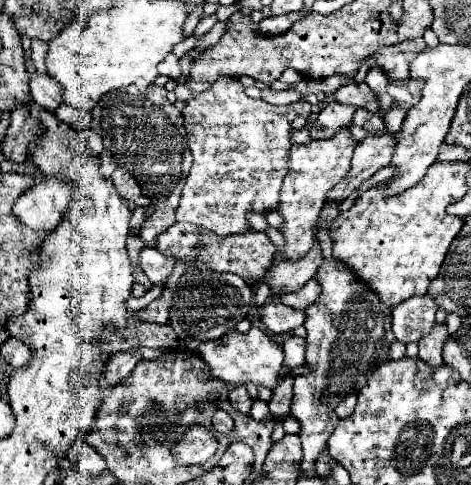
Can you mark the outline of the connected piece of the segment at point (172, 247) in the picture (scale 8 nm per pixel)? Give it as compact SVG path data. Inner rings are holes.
M175 223L163 235L159 235L157 251L163 251L165 255L173 255L175 259L187 259L189 265L193 263L199 269L205 267L205 269L213 269L219 273L243 275L243 279L247 279L247 283L249 283L253 277L261 279L265 275L265 271L271 267L275 245L269 241L269 237L263 231L255 231L251 227L239 235L221 237L215 233L197 229L191 223Z

